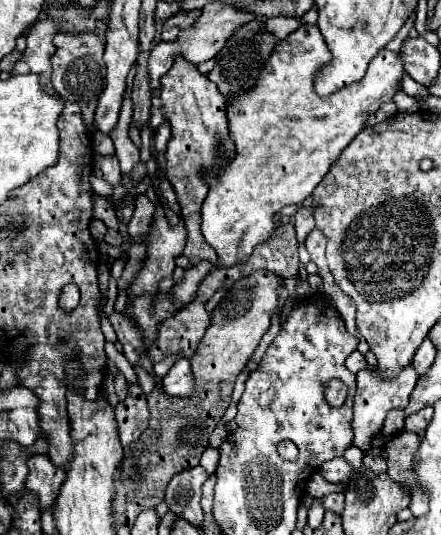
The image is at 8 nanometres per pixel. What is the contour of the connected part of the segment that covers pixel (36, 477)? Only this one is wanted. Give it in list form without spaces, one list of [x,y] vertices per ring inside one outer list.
[[[34,454],[28,462],[30,474],[26,478],[26,490],[34,492],[40,500],[40,510],[48,510],[54,506],[58,492],[66,480],[64,470],[58,470],[46,454]]]

